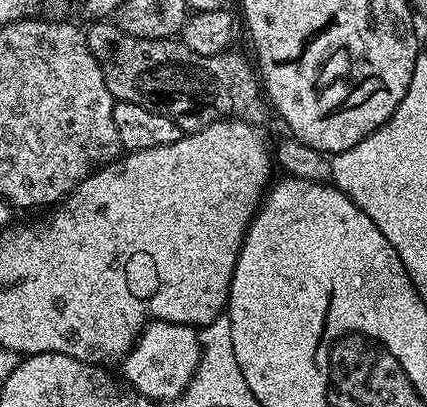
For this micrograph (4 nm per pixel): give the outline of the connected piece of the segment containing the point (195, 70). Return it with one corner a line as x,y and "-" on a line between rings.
98,20
91,30
85,31
86,43
96,56
108,84
108,92
120,102
140,104
149,110
168,116
184,132
202,130
213,122
223,120
255,121
258,114
258,94
260,98
260,78
255,67
246,63
242,54
223,52
212,56
200,56
192,52
181,41
169,38
134,38
125,34
110,20

